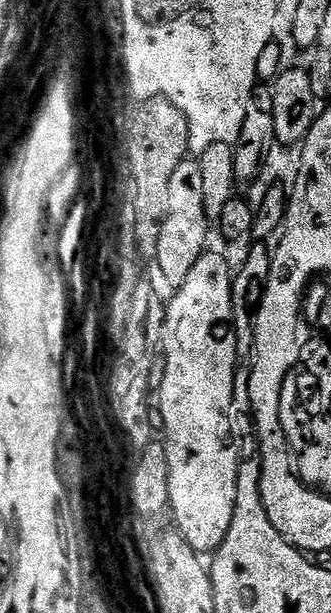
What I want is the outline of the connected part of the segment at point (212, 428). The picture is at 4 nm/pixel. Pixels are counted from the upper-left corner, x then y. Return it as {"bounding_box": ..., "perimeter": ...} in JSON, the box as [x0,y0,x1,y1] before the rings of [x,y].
{"bounding_box":[159,251,243,555],"perimeter":[[[207,251],[191,267],[191,275],[182,285],[176,286],[173,298],[167,301],[165,333],[163,344],[163,356],[167,363],[167,375],[163,375],[163,383],[159,390],[161,396],[161,417],[165,420],[165,436],[163,442],[167,453],[167,466],[170,468],[170,501],[171,517],[177,520],[176,528],[179,530],[185,542],[196,549],[198,554],[209,555],[225,542],[229,535],[229,528],[235,515],[235,495],[237,494],[237,472],[241,470],[243,458],[237,454],[237,445],[233,442],[233,417],[229,412],[235,409],[233,404],[233,384],[235,383],[235,371],[237,370],[237,330],[235,328],[235,310],[233,307],[233,279],[234,274],[229,273],[229,265],[221,253]]]}

